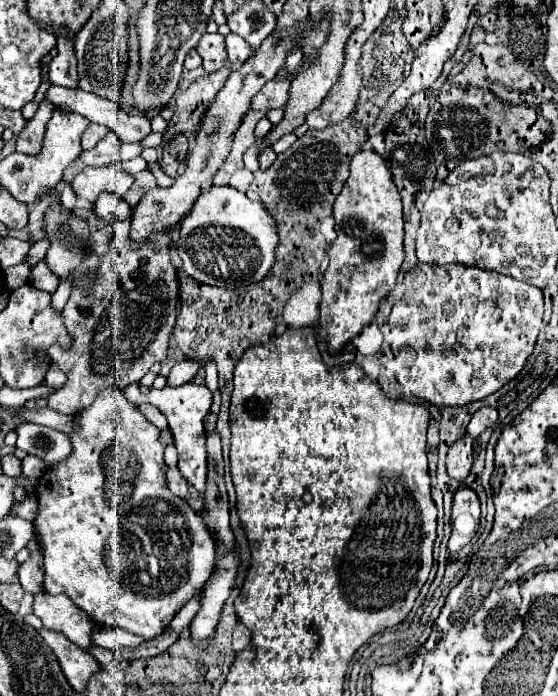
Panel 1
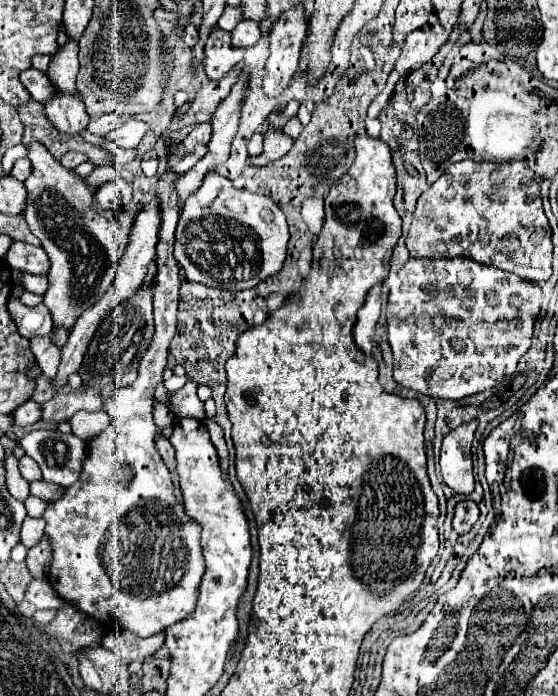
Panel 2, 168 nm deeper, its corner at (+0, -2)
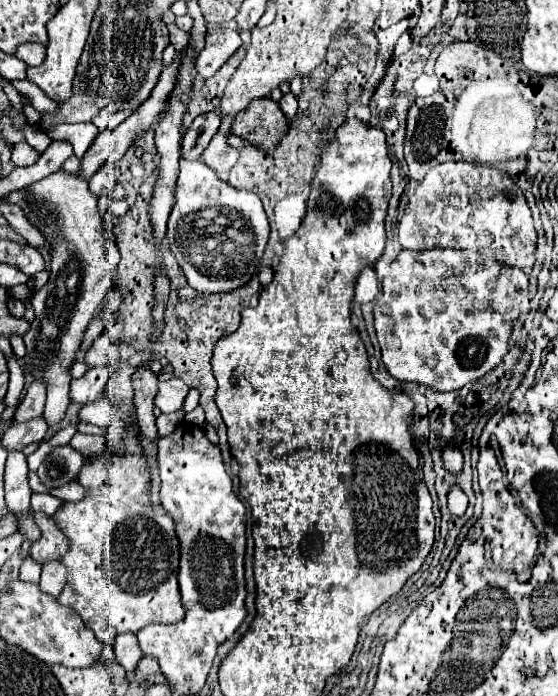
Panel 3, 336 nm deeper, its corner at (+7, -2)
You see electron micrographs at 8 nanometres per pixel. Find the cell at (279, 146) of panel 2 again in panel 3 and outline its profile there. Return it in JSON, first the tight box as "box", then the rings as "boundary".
{"box":[230,98,286,150],"boundary":[[[256,98],[248,104],[246,110],[238,112],[230,124],[230,134],[252,138],[260,150],[274,150],[286,130],[286,116],[280,110],[280,104],[272,98]]]}

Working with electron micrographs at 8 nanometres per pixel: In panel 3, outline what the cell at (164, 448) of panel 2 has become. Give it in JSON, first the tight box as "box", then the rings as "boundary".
{"box":[132,366,158,440],"boundary":[[[138,366],[136,372],[132,374],[132,388],[134,388],[134,404],[136,404],[140,430],[146,438],[154,440],[158,434],[152,410],[154,410],[154,396],[158,390],[158,378],[150,368]]]}

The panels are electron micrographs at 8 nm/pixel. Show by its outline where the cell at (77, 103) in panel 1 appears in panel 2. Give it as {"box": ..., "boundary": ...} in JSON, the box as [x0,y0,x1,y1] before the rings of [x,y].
{"box":[21,68,57,104],"boundary":[[[35,68],[23,72],[21,84],[27,88],[31,98],[37,100],[39,104],[45,104],[57,96],[57,88],[47,80],[47,76],[43,72],[39,72]]]}

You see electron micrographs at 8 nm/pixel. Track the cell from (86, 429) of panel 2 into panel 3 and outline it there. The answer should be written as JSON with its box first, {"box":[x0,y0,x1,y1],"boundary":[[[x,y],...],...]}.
{"box":[80,398,116,428],"boundary":[[[98,398],[98,400],[88,402],[86,406],[82,406],[80,422],[92,422],[92,424],[108,428],[112,418],[114,418],[114,414],[116,414],[116,410],[114,410],[112,402],[106,400],[106,398]]]}

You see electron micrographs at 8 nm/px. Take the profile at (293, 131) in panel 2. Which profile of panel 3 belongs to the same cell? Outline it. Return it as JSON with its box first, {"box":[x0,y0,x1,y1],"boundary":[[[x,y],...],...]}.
{"box":[280,92,298,120],"boundary":[[[292,92],[284,94],[284,96],[280,98],[280,108],[284,110],[284,114],[286,114],[286,118],[288,118],[288,120],[290,120],[290,118],[294,118],[294,114],[296,114],[296,108],[298,108],[296,96],[294,96]]]}

